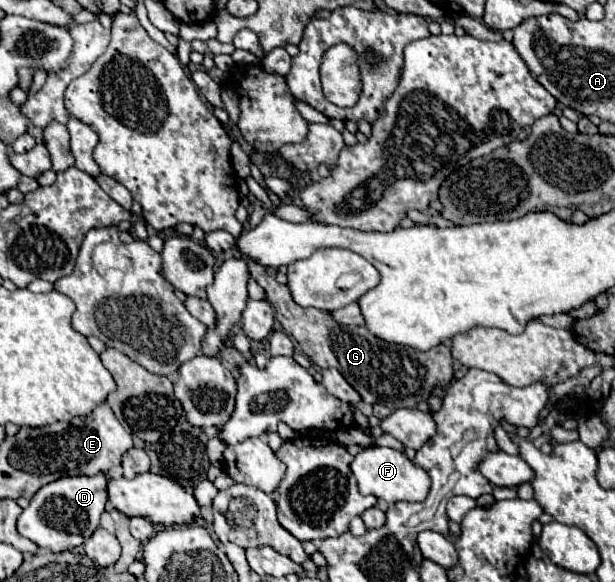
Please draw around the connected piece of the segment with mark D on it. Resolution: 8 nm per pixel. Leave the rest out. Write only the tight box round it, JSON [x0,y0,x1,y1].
[17,473,107,553]

